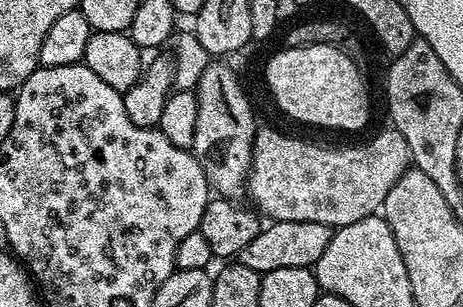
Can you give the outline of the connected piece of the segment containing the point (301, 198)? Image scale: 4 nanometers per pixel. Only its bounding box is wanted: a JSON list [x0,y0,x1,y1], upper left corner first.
[245,127,411,227]

